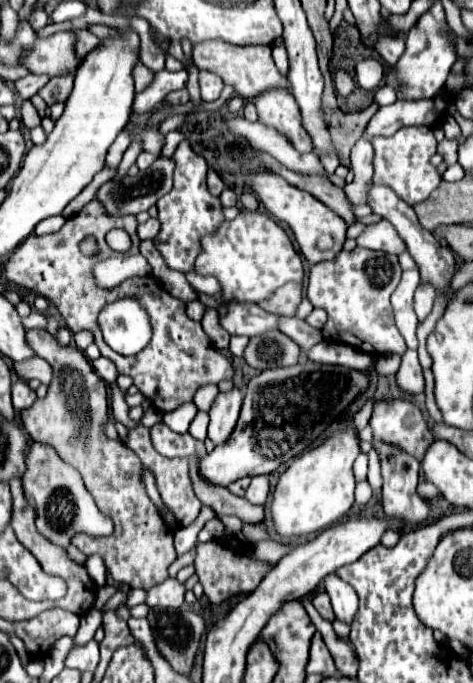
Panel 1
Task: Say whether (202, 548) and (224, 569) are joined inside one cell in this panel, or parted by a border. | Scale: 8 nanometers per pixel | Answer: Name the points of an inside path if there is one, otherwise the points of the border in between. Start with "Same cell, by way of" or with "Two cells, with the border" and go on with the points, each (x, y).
Same cell, by way of (218, 556)

